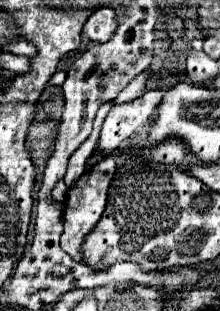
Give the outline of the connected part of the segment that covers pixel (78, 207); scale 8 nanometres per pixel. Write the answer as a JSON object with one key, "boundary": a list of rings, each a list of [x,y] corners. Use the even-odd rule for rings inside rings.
{"boundary":[[[104,157],[100,163],[92,165],[90,169],[84,171],[84,175],[78,179],[78,183],[68,191],[66,203],[64,203],[64,233],[62,233],[62,249],[74,259],[82,261],[82,239],[86,233],[92,231],[96,221],[104,213],[106,205],[106,195],[108,195],[108,185],[112,181],[112,173],[116,171],[114,157]]]}

